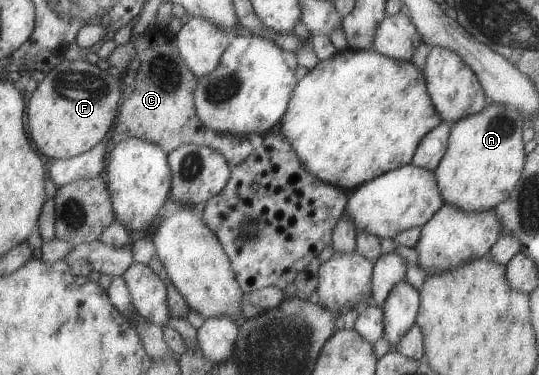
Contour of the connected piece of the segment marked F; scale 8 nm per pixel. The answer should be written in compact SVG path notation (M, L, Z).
M66 61L51 68L28 98L26 104L26 126L32 145L40 154L54 159L69 159L90 150L97 142L106 139L106 133L115 121L121 100L121 82L107 71L86 62Z

